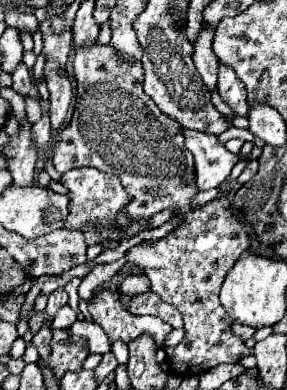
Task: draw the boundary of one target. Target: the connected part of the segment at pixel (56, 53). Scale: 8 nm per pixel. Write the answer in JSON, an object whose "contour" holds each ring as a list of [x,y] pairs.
{"contour":[[[41,22],[41,34],[43,34],[43,56],[45,60],[55,60],[59,64],[59,70],[65,70],[67,56],[71,50],[71,30],[65,30],[63,34],[53,34],[49,28],[49,22]]]}

